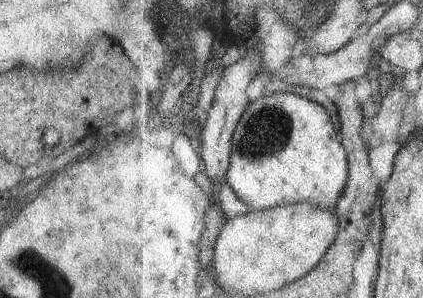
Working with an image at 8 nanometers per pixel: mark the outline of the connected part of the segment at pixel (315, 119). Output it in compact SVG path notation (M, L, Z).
M289 90L274 92L250 103L237 125L227 183L252 210L300 202L332 210L349 183L349 153L326 106Z

